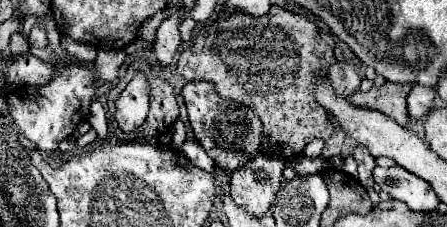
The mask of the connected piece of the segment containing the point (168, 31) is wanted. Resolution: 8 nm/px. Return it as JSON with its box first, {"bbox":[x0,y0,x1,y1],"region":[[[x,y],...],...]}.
{"bbox":[153,17,181,69],"region":[[[171,17],[161,23],[157,29],[157,39],[153,45],[155,59],[161,69],[167,69],[175,61],[175,53],[179,47],[179,25],[181,21],[177,17]]]}

